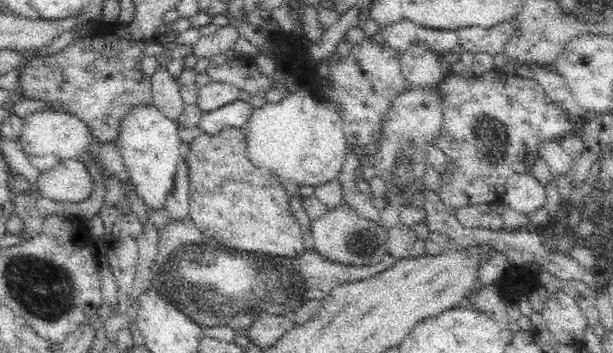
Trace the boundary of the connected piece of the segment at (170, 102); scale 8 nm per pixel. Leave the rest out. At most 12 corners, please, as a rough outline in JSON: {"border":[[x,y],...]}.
{"border":[[166,65],[151,75],[152,104],[177,123],[185,103]]}

